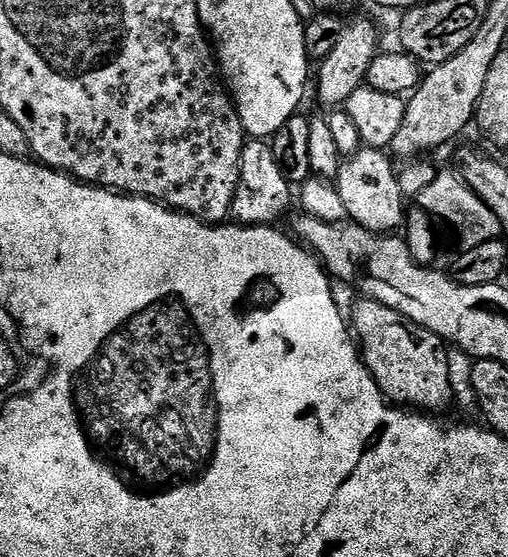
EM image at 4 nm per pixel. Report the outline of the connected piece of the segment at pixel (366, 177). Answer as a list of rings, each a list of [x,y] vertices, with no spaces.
[[[360,146],[356,155],[348,155],[339,170],[339,178],[334,180],[335,188],[341,193],[341,201],[345,201],[348,220],[361,225],[366,231],[375,235],[389,235],[404,226],[409,210],[409,198],[401,191],[397,167],[392,156],[386,150],[377,147]]]

